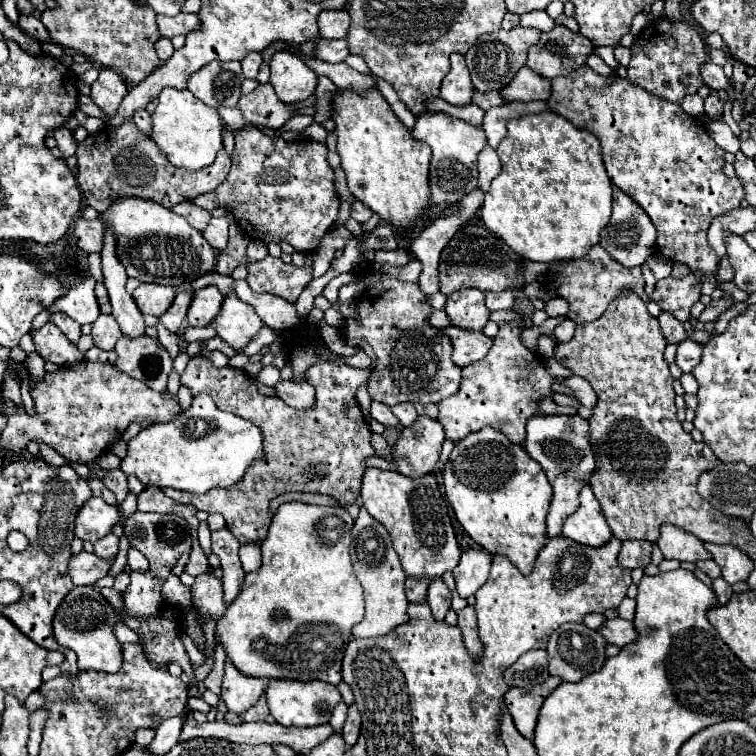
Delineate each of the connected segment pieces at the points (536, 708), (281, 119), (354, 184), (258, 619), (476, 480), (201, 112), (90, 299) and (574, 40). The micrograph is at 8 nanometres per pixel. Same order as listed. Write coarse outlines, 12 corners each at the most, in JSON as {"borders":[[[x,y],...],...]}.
{"borders":[[[562,683],[512,687],[504,703],[516,729],[532,739],[544,699]],[[270,83],[242,95],[238,107],[252,125],[282,129],[290,121]],[[378,89],[332,97],[352,195],[400,231],[428,209],[430,147]],[[282,503],[216,625],[248,677],[338,685],[352,517]],[[486,427],[442,477],[464,531],[528,575],[548,539],[542,467]],[[164,89],[150,139],[174,167],[212,165],[222,119],[188,89]],[[88,277],[64,299],[42,311],[32,325],[48,323],[52,311],[64,311],[80,325],[100,315],[94,285]],[[556,25],[528,51],[526,65],[554,79],[584,65],[588,37]]]}

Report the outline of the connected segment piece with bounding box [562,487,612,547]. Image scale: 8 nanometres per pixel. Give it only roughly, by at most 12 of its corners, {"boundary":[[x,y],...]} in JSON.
{"boundary":[[590,487],[562,535],[602,547],[612,531]]}

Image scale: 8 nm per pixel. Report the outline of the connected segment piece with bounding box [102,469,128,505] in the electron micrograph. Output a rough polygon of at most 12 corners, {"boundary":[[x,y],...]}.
{"boundary":[[120,469],[104,475],[104,485],[116,495],[118,505],[128,495],[126,475]]}

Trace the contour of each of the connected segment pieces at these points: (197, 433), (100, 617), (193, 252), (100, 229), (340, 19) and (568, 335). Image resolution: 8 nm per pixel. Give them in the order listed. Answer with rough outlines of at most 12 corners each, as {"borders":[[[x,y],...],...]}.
{"borders":[[[198,395],[128,441],[142,485],[202,495],[262,459],[254,423]],[[94,587],[58,605],[54,639],[78,669],[120,671],[118,615]],[[152,199],[100,213],[140,283],[188,287],[216,251]],[[76,219],[74,239],[86,253],[100,253],[104,225],[100,219]],[[344,9],[318,15],[320,37],[342,39],[350,19]],[[564,319],[554,329],[556,341],[570,341],[576,323]]]}

